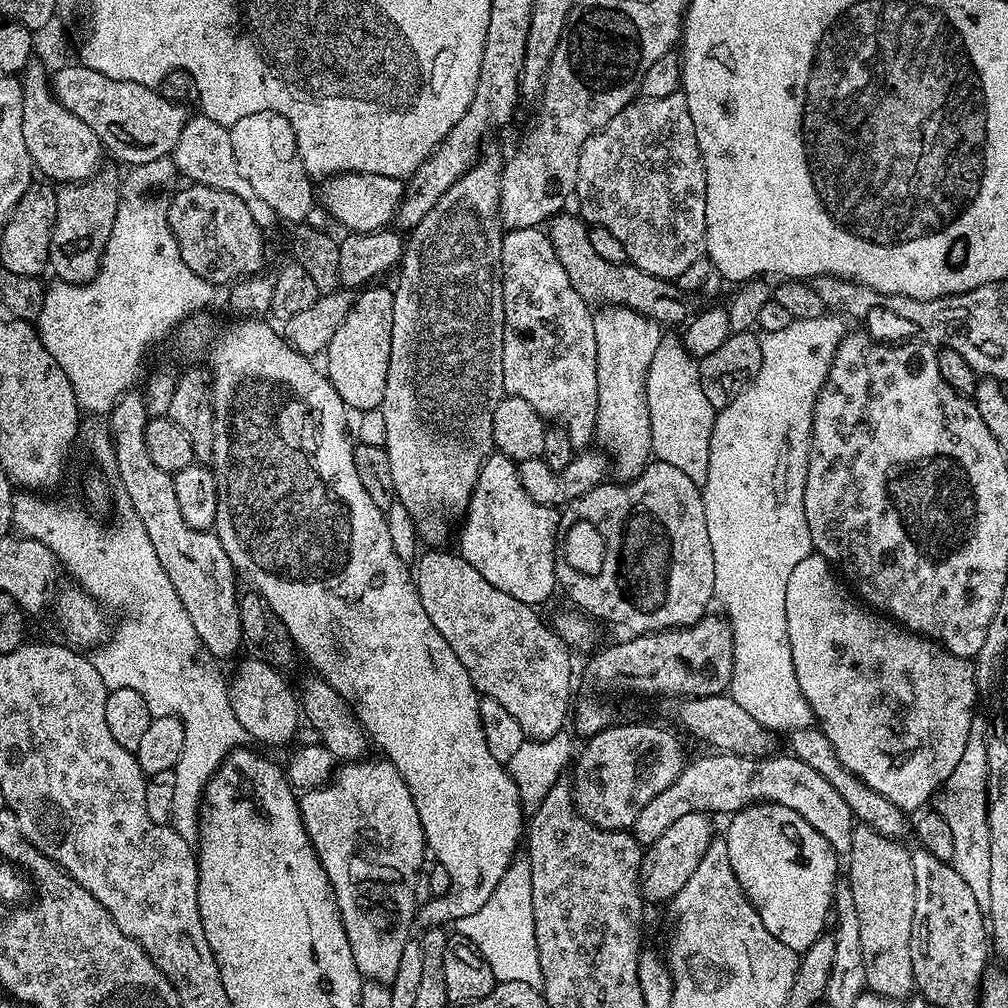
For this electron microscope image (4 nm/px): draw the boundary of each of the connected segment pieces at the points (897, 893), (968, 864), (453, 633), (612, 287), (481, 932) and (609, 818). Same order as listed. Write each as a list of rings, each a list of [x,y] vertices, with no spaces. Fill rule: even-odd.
[[[857,823],[852,830],[850,850],[846,853],[848,860],[846,887],[852,891],[854,910],[860,923],[858,935],[862,941],[862,966],[866,970],[867,991],[903,1001],[914,988],[910,966],[910,926],[914,922],[914,862],[912,852],[904,849],[900,843],[899,839],[883,836],[878,834],[878,830]]]
[[[969,742],[962,750],[958,766],[950,773],[950,778],[934,797],[934,806],[946,818],[954,837],[954,854],[951,865],[962,874],[966,886],[974,894],[974,902],[982,910],[990,906],[990,826],[986,822],[986,743]]]
[[[424,550],[417,562],[416,568],[414,564],[414,579],[416,589],[418,590],[418,598],[422,598],[422,610],[426,610],[426,615],[430,617],[430,622],[434,622],[434,630],[438,630],[438,634],[442,634],[442,638],[446,638],[446,642],[450,646],[450,650],[454,650],[454,654],[458,654],[458,662],[462,662],[462,666],[466,666],[466,674],[470,674],[472,685],[476,687],[480,696],[489,696],[495,698],[504,709],[516,719],[518,726],[522,726],[525,737],[534,740],[548,740],[554,734],[565,731],[564,719],[570,716],[570,701],[572,696],[572,659],[573,653],[564,645],[562,638],[558,638],[558,634],[553,630],[551,623],[547,619],[543,620],[539,616],[537,609],[526,602],[518,602],[518,598],[510,598],[510,594],[506,594],[502,590],[498,590],[498,586],[490,586],[490,582],[486,582],[486,578],[482,578],[482,574],[478,574],[478,570],[474,570],[474,566],[470,566],[470,562],[466,562],[455,551],[444,552],[448,550]]]
[[[561,214],[550,221],[550,235],[554,254],[562,262],[562,270],[570,277],[570,286],[582,294],[582,298],[596,306],[619,306],[629,308],[643,316],[649,316],[661,326],[667,324],[683,325],[693,315],[693,297],[681,290],[679,283],[663,280],[642,271],[631,262],[611,264],[601,258],[590,243],[590,228],[579,215]],[[596,303],[596,304],[595,304]]]
[[[513,859],[493,893],[484,897],[483,904],[478,906],[478,910],[474,910],[474,914],[466,914],[466,918],[455,921],[454,928],[483,954],[497,981],[521,980],[533,986],[542,985],[542,966],[538,966],[538,942],[534,938],[534,894],[530,890],[530,866],[527,859]]]
[[[620,723],[587,737],[588,745],[575,757],[572,776],[570,772],[577,812],[594,826],[615,832],[631,829],[642,806],[673,784],[686,763],[679,742],[666,729],[656,724]]]

